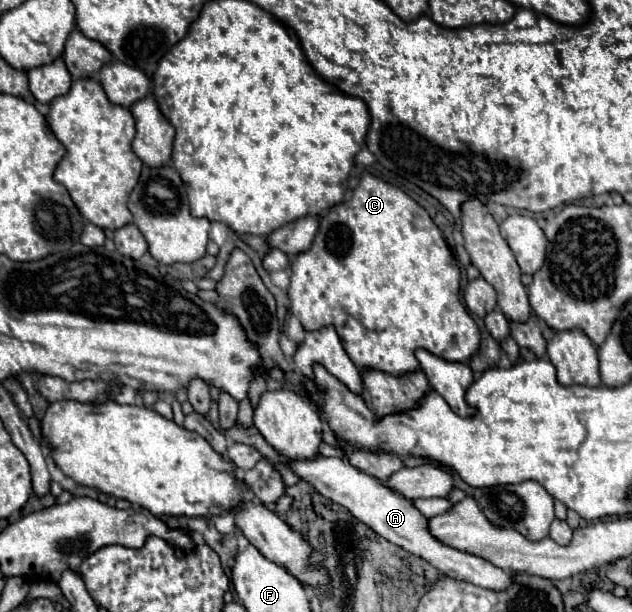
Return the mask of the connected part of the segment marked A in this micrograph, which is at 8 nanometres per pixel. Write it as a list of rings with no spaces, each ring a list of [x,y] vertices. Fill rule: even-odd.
[[[233,424],[231,428],[223,430],[225,438],[229,438],[231,442],[241,442],[241,444],[249,444],[253,448],[257,448],[261,452],[261,456],[265,460],[269,460],[271,464],[285,464],[291,468],[291,472],[311,484],[321,496],[345,506],[357,520],[361,520],[363,524],[367,524],[373,532],[377,532],[379,536],[383,536],[385,540],[401,546],[403,550],[425,558],[429,564],[433,564],[441,574],[463,580],[463,582],[471,582],[475,586],[481,588],[491,588],[491,590],[503,590],[507,588],[507,584],[511,582],[511,574],[503,572],[501,568],[495,568],[493,564],[487,564],[487,560],[479,560],[479,556],[471,556],[467,552],[461,552],[457,548],[451,548],[447,544],[441,544],[429,530],[429,520],[427,516],[423,516],[413,500],[405,498],[403,494],[399,494],[397,490],[385,486],[379,478],[357,470],[355,466],[347,464],[343,458],[335,456],[335,458],[325,458],[321,454],[313,456],[313,458],[299,458],[299,460],[291,460],[283,454],[279,454],[273,446],[267,444],[267,440],[259,434],[259,430],[255,426],[251,428],[243,428],[241,424]]]

